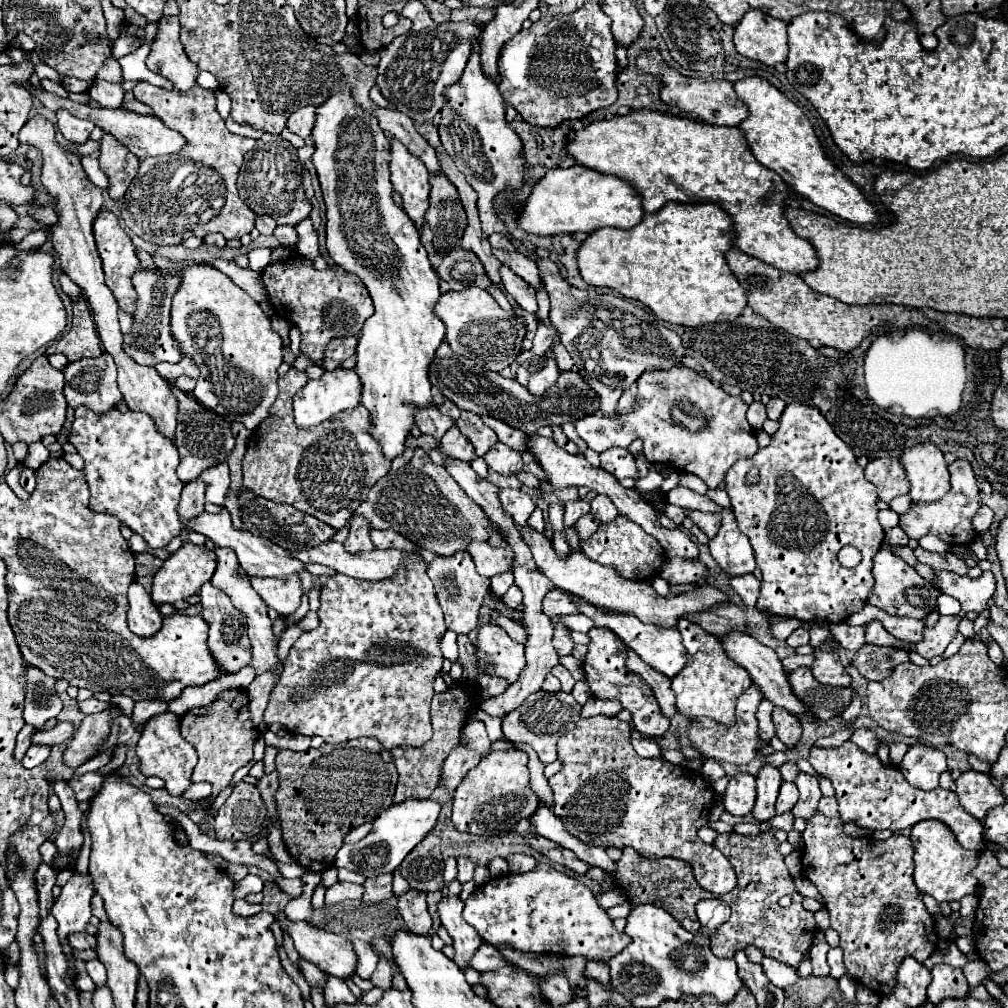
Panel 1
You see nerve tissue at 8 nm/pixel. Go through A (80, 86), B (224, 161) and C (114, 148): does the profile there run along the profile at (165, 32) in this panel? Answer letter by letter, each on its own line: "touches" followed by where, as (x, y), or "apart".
A: apart
B: touches (184, 93)
C: apart

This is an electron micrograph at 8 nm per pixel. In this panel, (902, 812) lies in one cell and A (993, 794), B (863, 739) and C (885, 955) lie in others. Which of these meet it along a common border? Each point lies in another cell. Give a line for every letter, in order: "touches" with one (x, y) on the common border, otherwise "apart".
A: touches (966, 810)
B: touches (861, 748)
C: touches (838, 809)

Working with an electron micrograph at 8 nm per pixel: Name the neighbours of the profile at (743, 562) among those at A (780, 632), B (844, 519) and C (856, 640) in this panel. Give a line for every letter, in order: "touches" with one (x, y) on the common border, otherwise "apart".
A: apart
B: touches (745, 535)
C: apart

